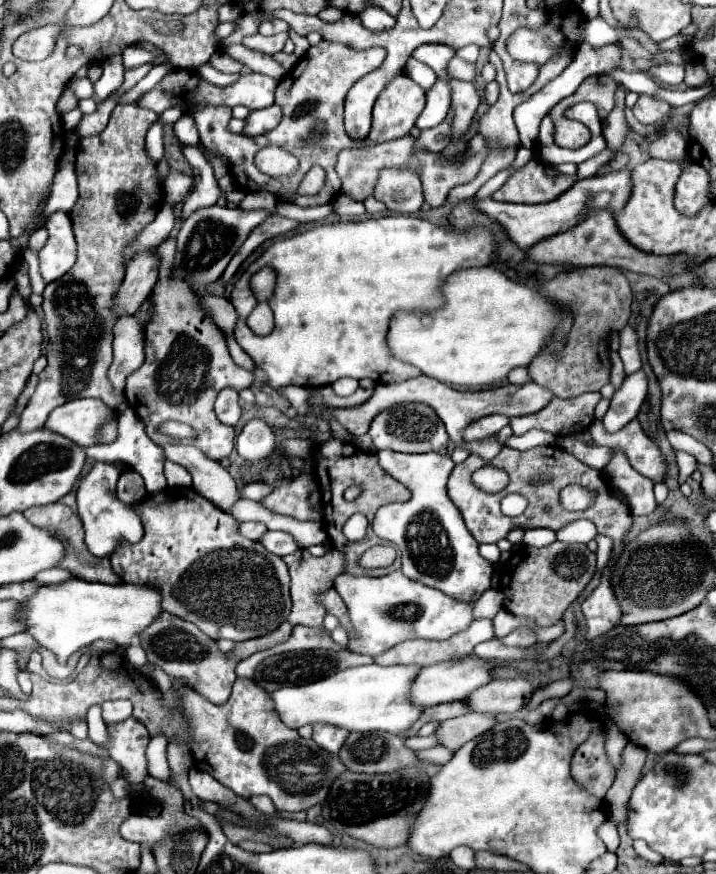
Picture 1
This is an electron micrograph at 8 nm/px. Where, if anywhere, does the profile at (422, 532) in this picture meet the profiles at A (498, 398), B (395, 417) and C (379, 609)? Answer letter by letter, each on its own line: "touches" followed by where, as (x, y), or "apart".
A: touches (451, 458)
B: touches (411, 453)
C: touches (434, 588)

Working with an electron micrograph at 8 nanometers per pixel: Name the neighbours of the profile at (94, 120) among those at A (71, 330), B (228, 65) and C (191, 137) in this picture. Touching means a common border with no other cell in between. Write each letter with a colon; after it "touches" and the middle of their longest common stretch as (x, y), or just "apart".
A: touches (105, 126)
B: apart
C: apart

